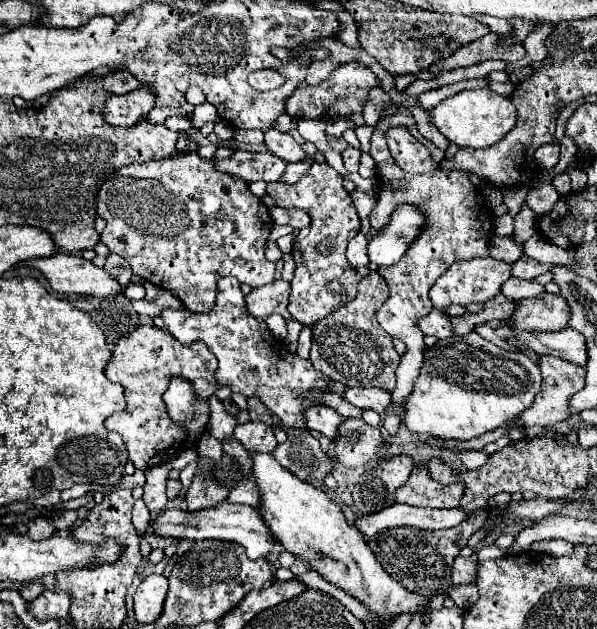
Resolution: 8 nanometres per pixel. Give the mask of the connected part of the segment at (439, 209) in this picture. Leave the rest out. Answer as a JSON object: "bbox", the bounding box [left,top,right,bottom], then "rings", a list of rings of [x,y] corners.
{"bbox":[367,109,493,407],"rings":[[[399,109],[395,115],[383,117],[371,137],[369,155],[373,157],[375,167],[377,167],[375,179],[377,179],[379,193],[377,193],[377,205],[369,215],[371,231],[367,233],[367,239],[373,239],[375,235],[379,235],[379,231],[389,223],[389,217],[395,211],[395,207],[399,207],[403,203],[411,203],[411,205],[419,207],[419,211],[423,209],[423,215],[427,219],[419,239],[415,239],[411,249],[405,251],[403,259],[395,265],[377,269],[379,275],[387,281],[387,285],[391,289],[391,297],[377,311],[377,321],[391,337],[397,337],[407,345],[407,353],[401,357],[401,363],[395,371],[397,387],[391,393],[393,405],[403,407],[403,403],[407,401],[407,395],[411,393],[411,387],[419,375],[421,363],[423,363],[425,343],[423,343],[423,333],[419,331],[419,327],[415,327],[415,323],[431,311],[429,289],[433,287],[435,279],[449,269],[451,263],[489,255],[489,241],[493,237],[493,217],[491,217],[489,205],[485,203],[485,195],[481,193],[479,187],[475,187],[471,183],[467,173],[439,169],[439,171],[425,173],[425,175],[411,175],[411,173],[403,171],[401,167],[397,167],[397,163],[395,163],[395,159],[391,159],[389,147],[385,143],[385,131],[389,127],[397,127],[397,125],[407,127],[411,131],[411,135],[415,135],[419,141],[423,141],[435,161],[443,161],[445,151],[439,149],[435,143],[425,139],[417,131],[415,119],[407,109]]]}

